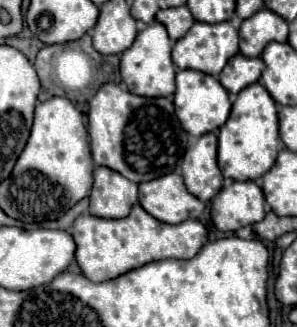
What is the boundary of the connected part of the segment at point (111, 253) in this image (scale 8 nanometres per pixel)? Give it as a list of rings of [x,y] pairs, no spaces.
[[[138,203],[124,219],[102,219],[90,213],[78,215],[72,237],[76,241],[76,261],[90,281],[108,281],[130,269],[142,267],[160,259],[192,259],[208,241],[208,229],[198,219],[188,219],[178,225],[168,225],[148,215]]]

